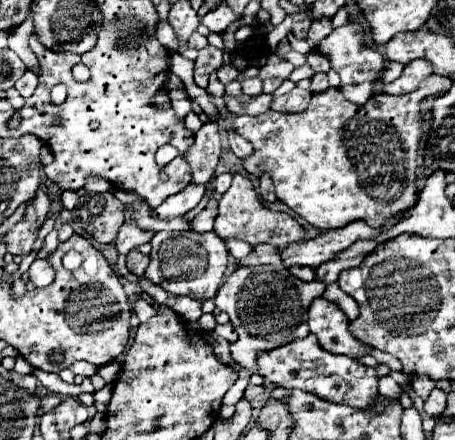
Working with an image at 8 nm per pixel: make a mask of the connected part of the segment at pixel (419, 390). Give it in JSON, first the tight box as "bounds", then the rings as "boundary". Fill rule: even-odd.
{"bounds":[412,376,436,400],"boundary":[[[414,376],[414,378],[412,378],[412,388],[414,388],[414,392],[416,392],[422,400],[426,400],[428,394],[430,394],[430,390],[436,388],[436,382],[434,382],[432,378],[426,378],[426,376]]]}

